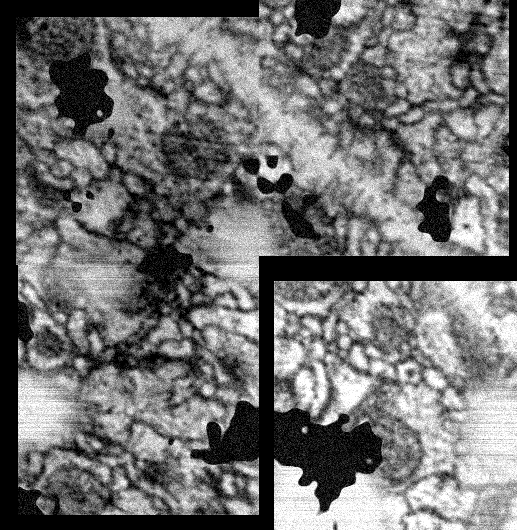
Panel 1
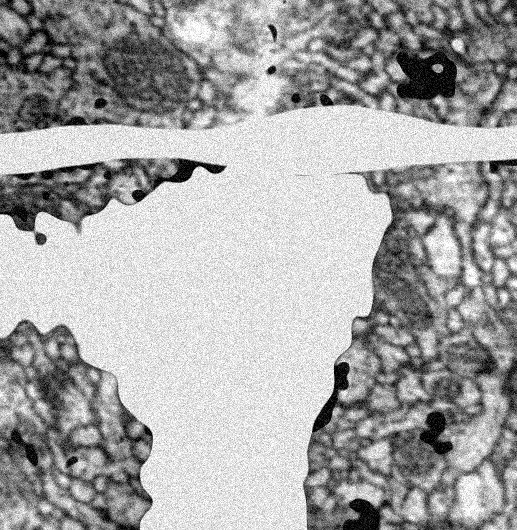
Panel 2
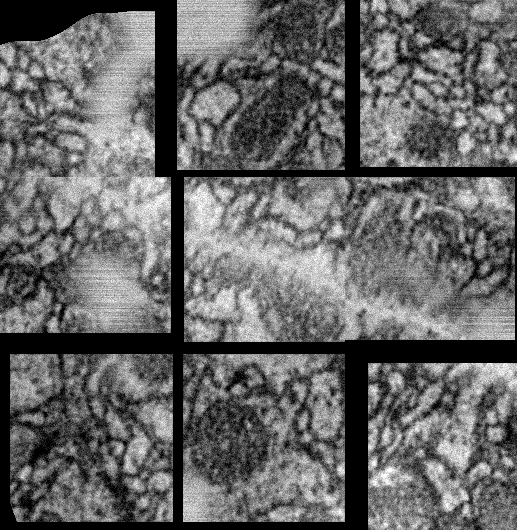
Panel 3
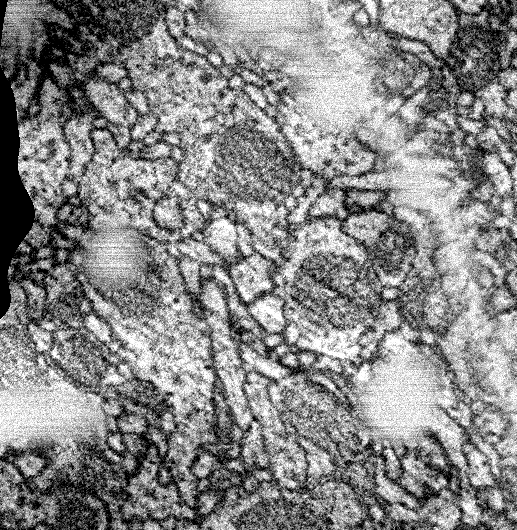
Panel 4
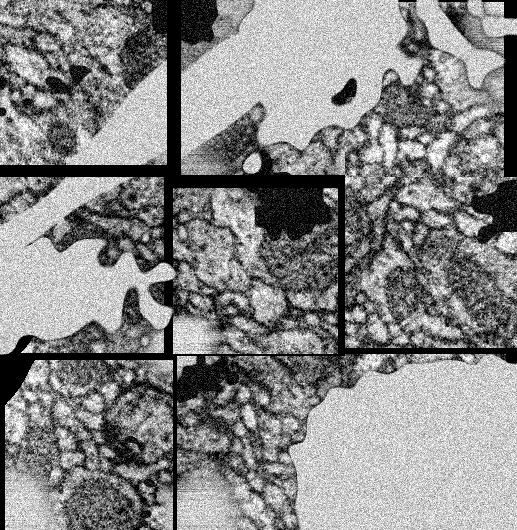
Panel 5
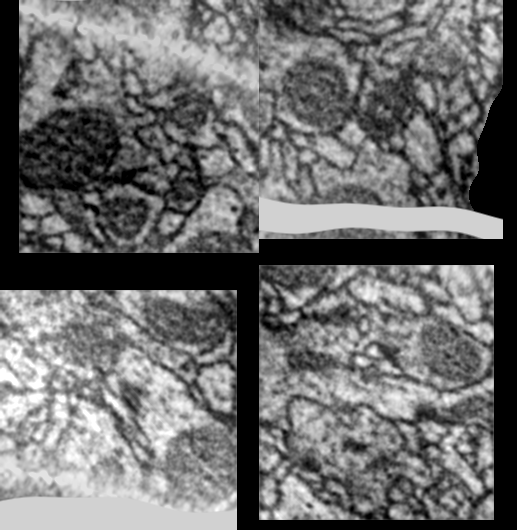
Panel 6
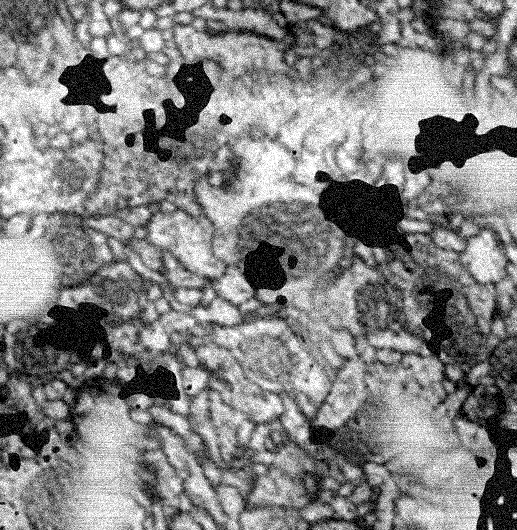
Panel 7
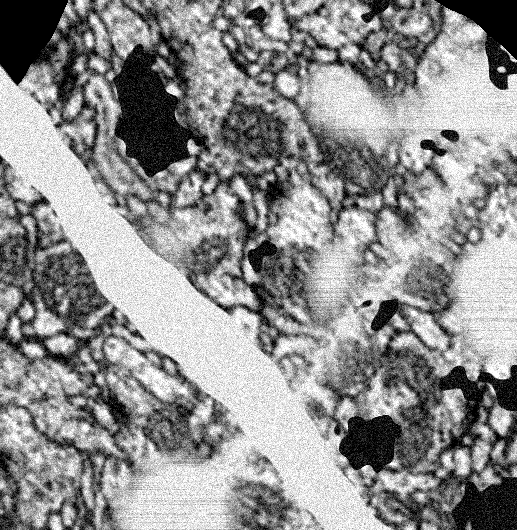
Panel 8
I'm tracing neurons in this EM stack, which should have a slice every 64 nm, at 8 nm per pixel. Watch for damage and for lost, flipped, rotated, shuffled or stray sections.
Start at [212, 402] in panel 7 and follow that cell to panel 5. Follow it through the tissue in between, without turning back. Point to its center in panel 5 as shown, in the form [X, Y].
[275, 430]

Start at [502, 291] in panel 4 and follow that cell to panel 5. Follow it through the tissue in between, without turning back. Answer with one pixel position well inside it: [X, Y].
[470, 226]

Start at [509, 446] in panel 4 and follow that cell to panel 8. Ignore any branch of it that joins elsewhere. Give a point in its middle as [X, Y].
[423, 401]

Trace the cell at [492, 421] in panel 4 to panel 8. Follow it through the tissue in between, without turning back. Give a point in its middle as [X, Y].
[239, 493]

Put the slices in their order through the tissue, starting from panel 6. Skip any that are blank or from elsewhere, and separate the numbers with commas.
6, 8, 1, 5, 7, 3, 2, 4

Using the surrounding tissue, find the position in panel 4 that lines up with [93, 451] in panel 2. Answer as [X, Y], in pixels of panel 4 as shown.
[167, 497]

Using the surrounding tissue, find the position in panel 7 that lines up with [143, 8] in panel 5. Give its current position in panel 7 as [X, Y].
[148, 68]

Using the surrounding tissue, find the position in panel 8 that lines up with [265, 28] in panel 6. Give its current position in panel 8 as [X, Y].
[399, 225]

